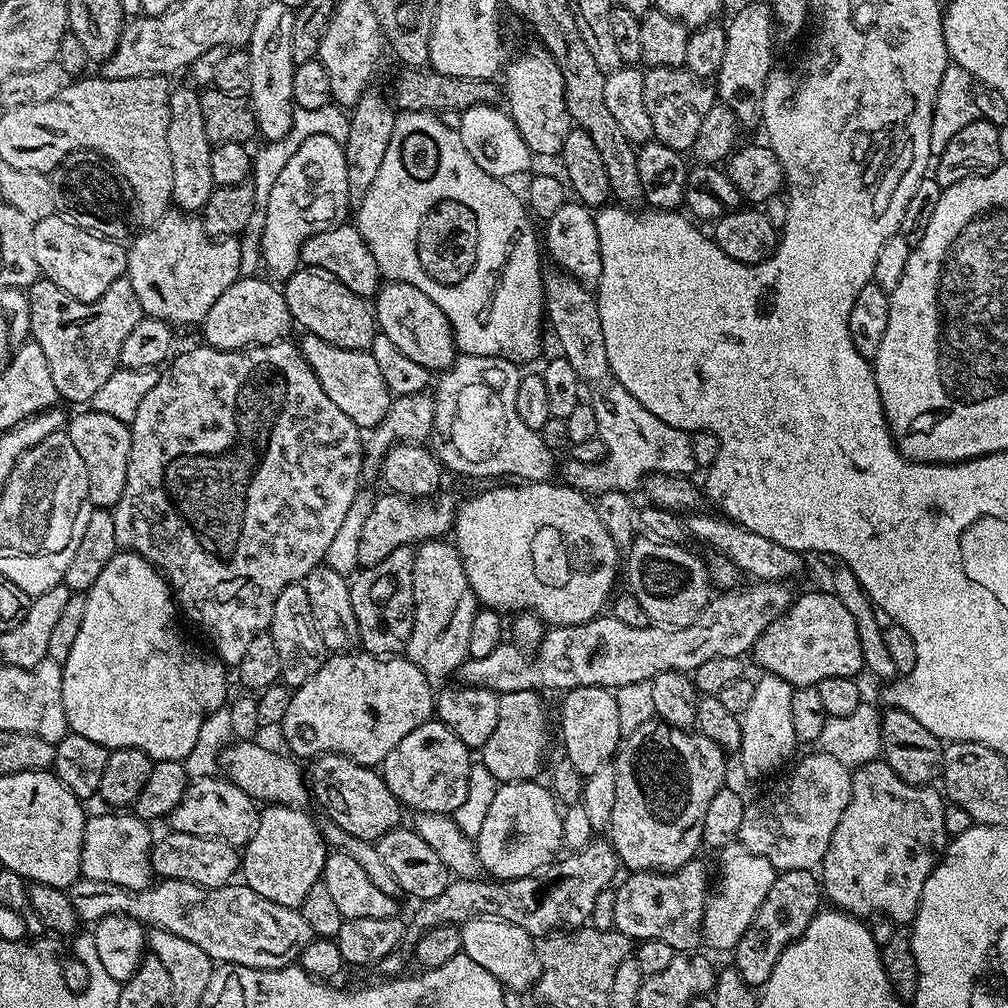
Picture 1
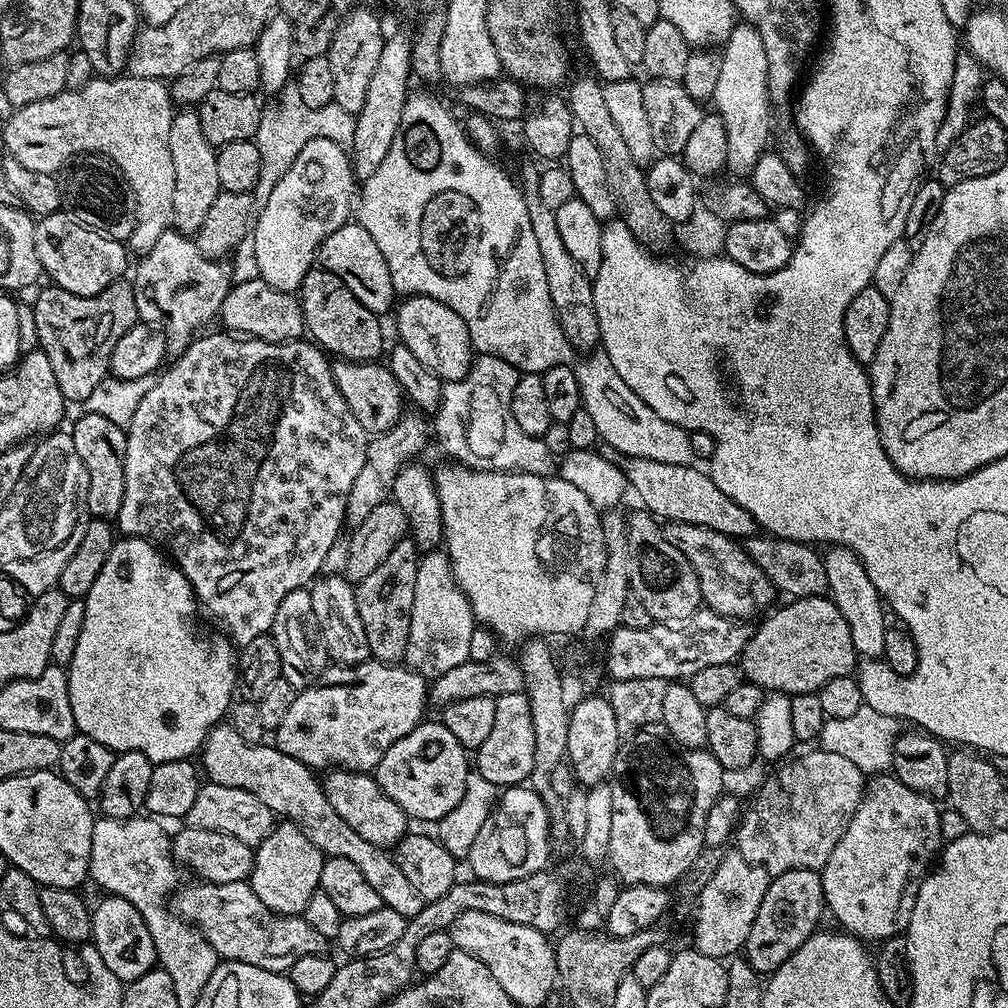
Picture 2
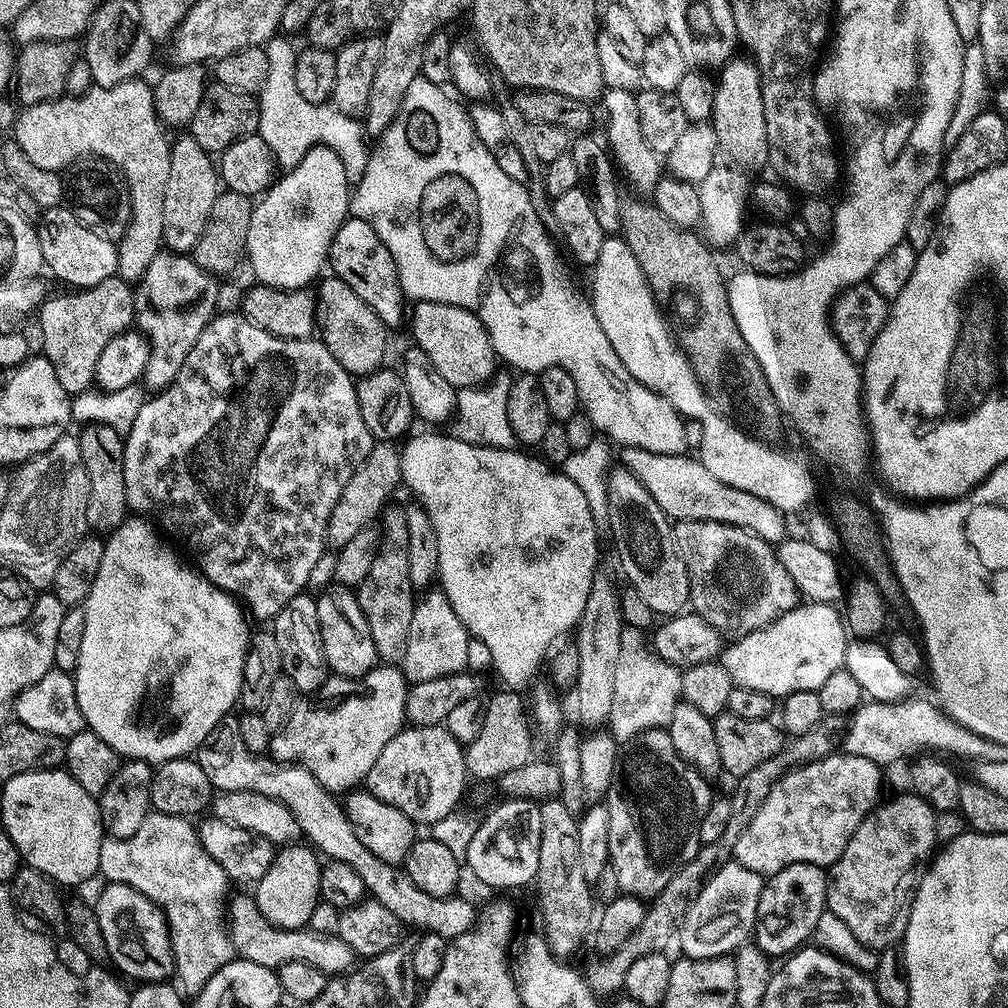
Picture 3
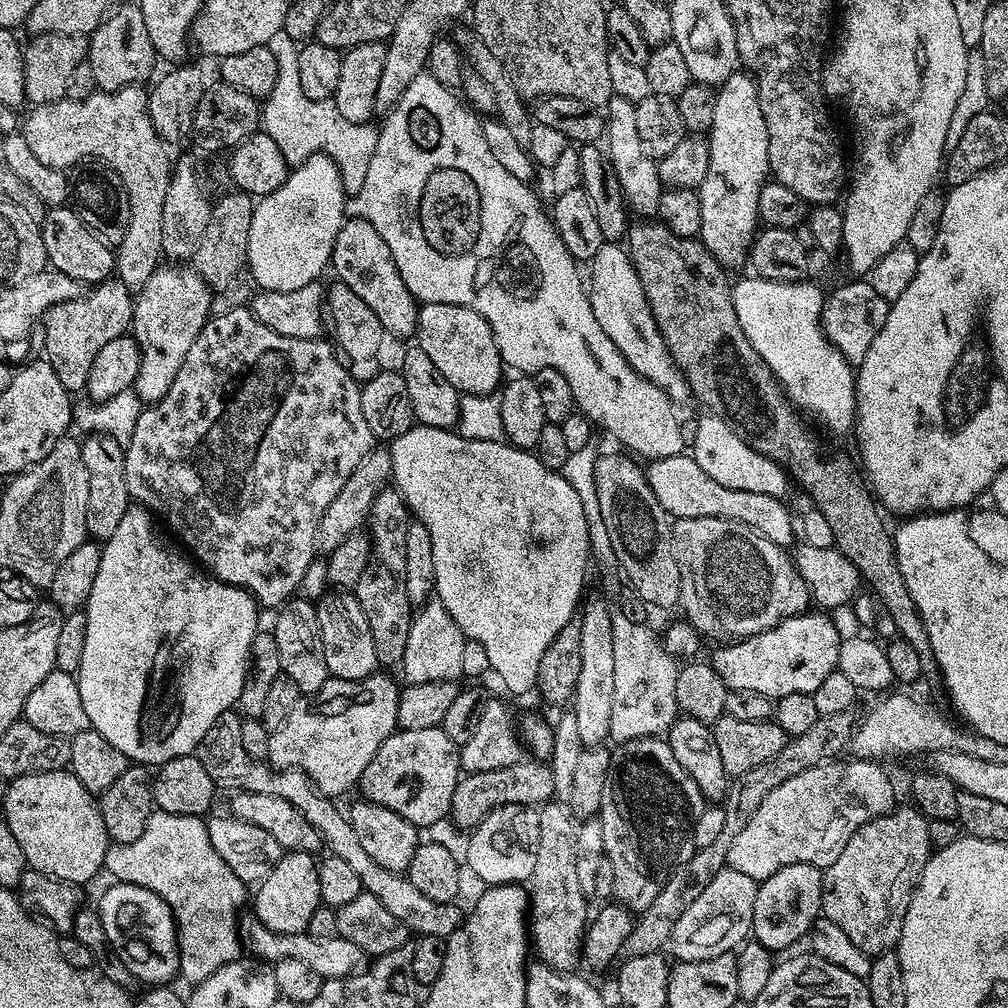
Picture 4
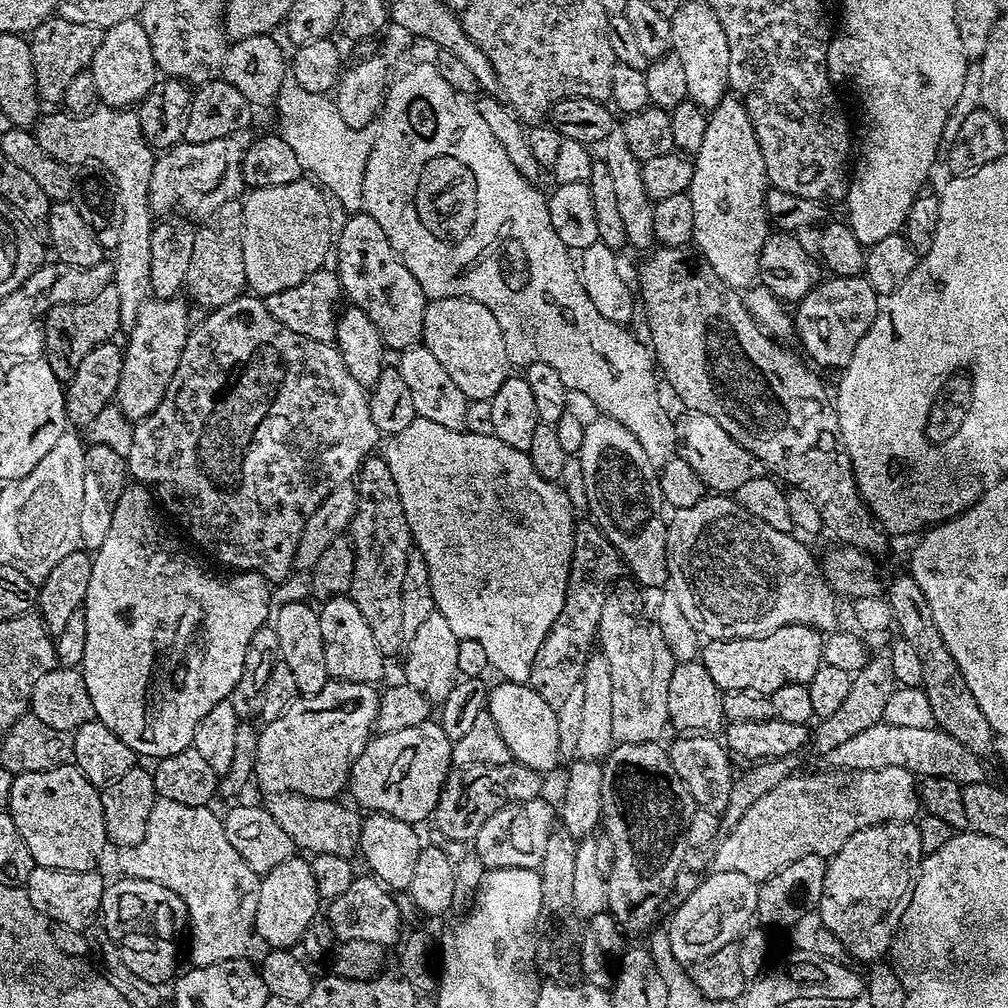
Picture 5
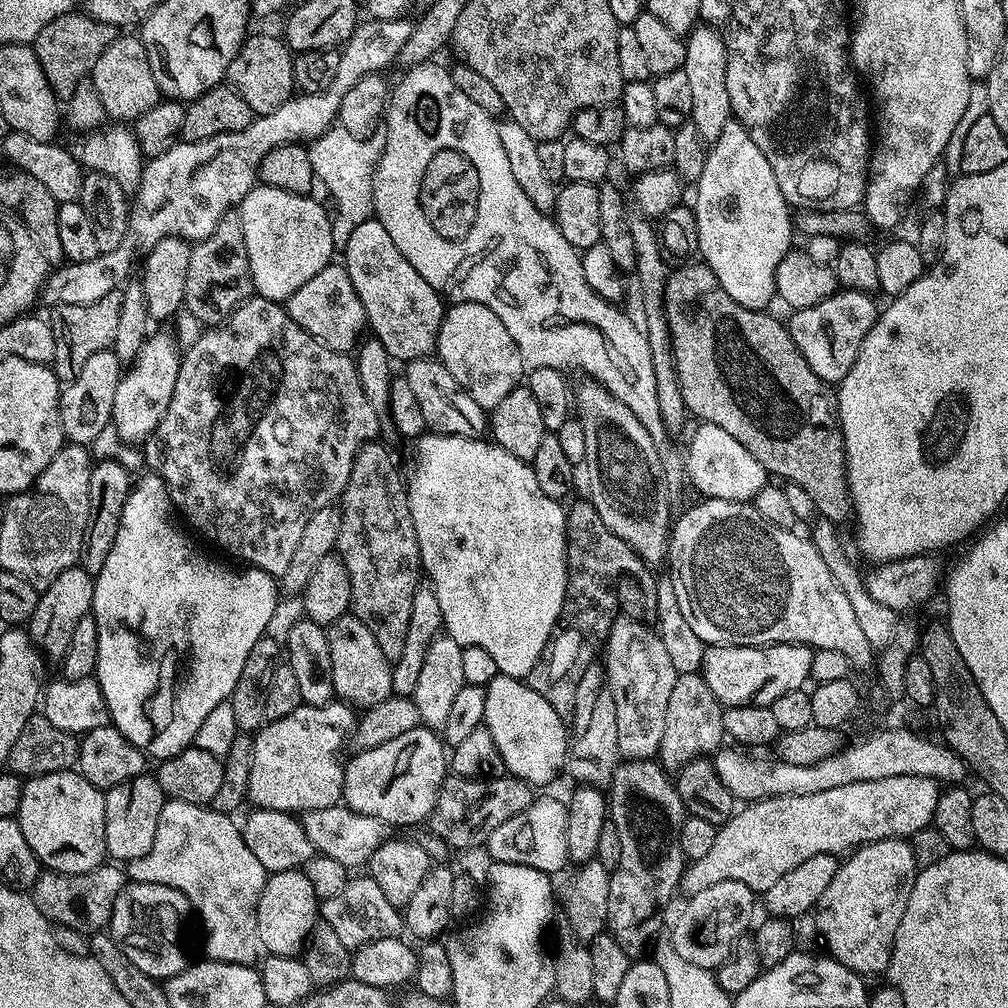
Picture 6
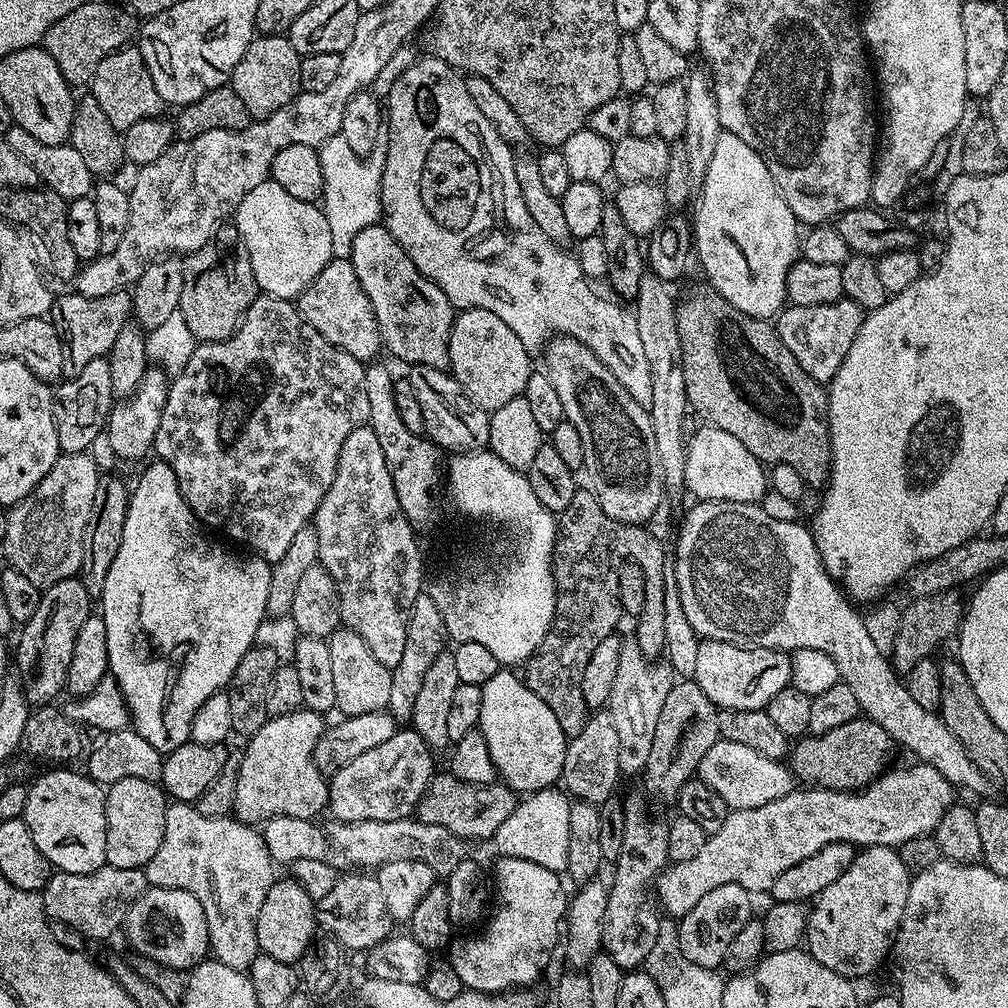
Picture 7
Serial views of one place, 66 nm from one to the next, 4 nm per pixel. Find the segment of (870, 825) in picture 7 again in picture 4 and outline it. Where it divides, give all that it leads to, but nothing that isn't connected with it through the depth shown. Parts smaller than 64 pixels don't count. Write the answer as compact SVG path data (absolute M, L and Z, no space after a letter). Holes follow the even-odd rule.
M844 759L802 770L802 774L794 774L782 786L774 786L762 798L762 806L754 810L754 818L734 838L727 867L757 882L791 864L813 864L823 870L846 850L846 842L854 838L861 826L897 807L896 788L875 759Z

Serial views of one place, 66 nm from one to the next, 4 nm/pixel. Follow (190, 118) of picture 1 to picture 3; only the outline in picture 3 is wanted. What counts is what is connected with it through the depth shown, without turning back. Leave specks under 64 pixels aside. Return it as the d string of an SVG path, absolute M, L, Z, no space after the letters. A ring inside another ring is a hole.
M184 134L171 141L170 182L166 182L166 199L162 213L162 234L164 248L181 254L191 253L193 246L202 238L202 230L208 221L214 198L220 195L222 185L215 159L198 146L190 134Z

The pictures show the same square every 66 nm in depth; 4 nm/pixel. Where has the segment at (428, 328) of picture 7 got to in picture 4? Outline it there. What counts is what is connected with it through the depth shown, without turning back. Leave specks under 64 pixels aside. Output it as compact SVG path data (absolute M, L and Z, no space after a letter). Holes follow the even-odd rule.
M363 218L345 219L332 247L331 267L336 267L339 283L350 286L382 322L385 333L410 337L417 331L418 300L412 296L390 254L390 246L382 242L382 234Z

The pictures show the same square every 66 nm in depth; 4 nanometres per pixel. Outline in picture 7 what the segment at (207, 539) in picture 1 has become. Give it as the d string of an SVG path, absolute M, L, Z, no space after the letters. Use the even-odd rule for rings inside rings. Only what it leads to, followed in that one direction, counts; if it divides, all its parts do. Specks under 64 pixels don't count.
M267 294L257 295L256 301L249 306L248 313L244 315L231 336L224 340L197 343L196 349L190 354L190 362L184 364L181 372L175 373L174 379L168 386L166 406L160 411L158 434L154 445L155 455L174 470L174 477L177 479L184 501L190 505L197 520L207 527L209 524L212 528L221 528L230 539L245 544L248 547L245 549L251 550L255 555L274 565L282 558L282 554L286 554L294 534L298 534L298 530L305 528L315 517L326 490L330 490L334 482L342 442L346 442L346 438L353 430L368 424L370 402L366 398L365 367L365 361L346 354L346 350L342 350L337 344L318 334L314 326L306 323L299 307L292 300L283 300Z

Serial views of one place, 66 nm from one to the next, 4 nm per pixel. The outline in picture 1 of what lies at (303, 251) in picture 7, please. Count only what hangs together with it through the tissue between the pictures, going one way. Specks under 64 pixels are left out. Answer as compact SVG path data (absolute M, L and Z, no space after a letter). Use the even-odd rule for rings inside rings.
M324 136L307 138L283 167L270 192L265 232L261 236L263 267L268 267L273 277L291 276L301 267L300 251L304 243L314 234L322 234L337 224L345 223L347 216L344 215L348 211L350 205L343 143Z

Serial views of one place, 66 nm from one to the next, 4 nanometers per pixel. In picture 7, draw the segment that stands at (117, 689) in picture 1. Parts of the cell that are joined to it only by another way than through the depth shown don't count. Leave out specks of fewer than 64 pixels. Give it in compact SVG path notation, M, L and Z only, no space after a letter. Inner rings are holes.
M156 458L139 476L136 485L132 484L128 497L128 509L126 510L126 522L122 526L122 542L118 546L118 554L114 554L114 562L110 562L110 574L106 574L106 586L102 588L102 594L98 598L98 612L106 622L106 650L108 651L108 670L116 687L124 696L124 703L128 706L131 727L154 746L154 750L165 754L174 751L178 746L189 743L192 734L194 714L206 702L206 698L213 696L215 692L227 689L232 677L228 672L220 672L220 668L212 668L208 664L208 644L220 644L224 640L224 664L232 664L232 669L238 670L238 662L242 662L242 654L255 645L255 632L266 619L266 594L270 590L270 574L272 565L267 560L255 555L235 556L224 548L219 548L212 540L207 540L200 533L201 521L192 513L190 505L184 501L174 470L168 463ZM200 612L208 612L208 640L200 640Z

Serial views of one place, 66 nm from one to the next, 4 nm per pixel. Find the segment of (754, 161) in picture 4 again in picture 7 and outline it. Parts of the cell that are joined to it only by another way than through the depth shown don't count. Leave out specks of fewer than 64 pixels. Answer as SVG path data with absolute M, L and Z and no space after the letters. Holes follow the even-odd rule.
M721 131L714 146L714 158L710 158L710 170L706 170L704 189L698 194L700 205L694 216L694 252L708 275L707 283L716 289L730 306L738 306L751 316L772 318L785 307L788 291L786 282L793 264L798 259L801 233L796 233L796 215L786 206L786 198L778 190L766 162L755 148L746 146L742 138Z

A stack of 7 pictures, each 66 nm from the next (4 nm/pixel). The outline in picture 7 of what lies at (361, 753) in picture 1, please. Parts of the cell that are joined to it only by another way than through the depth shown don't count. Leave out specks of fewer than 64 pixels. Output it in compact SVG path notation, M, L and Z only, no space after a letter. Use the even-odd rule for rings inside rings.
M301 710L299 712L291 712L290 714L282 714L281 716L273 716L268 719L262 726L262 730L258 730L252 736L247 737L246 744L248 749L245 750L244 756L239 757L240 769L236 775L236 789L234 790L234 806L232 812L235 819L239 820L242 824L251 824L253 826L263 825L269 820L274 818L282 818L283 816L289 816L290 818L302 818L303 820L312 820L316 818L316 815L321 811L322 813L328 807L328 780L325 773L318 770L318 766L314 762L312 755L316 749L316 743L321 734L324 733L326 727L325 717L318 712L309 712L307 710Z

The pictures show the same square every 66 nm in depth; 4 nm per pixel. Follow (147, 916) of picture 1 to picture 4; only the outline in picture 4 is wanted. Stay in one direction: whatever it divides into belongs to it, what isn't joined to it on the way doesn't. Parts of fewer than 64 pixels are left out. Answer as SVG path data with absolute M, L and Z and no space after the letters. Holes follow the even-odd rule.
M254 914L241 915L238 921L238 931L241 945L247 951L249 948L258 959L275 962L282 958L298 958L298 962L306 962L306 966L310 966L310 970L318 970L318 974L322 978L329 980L355 976L366 964L366 953L358 946L354 946L354 942L341 936L314 938L309 936L307 932L278 934L269 930Z

